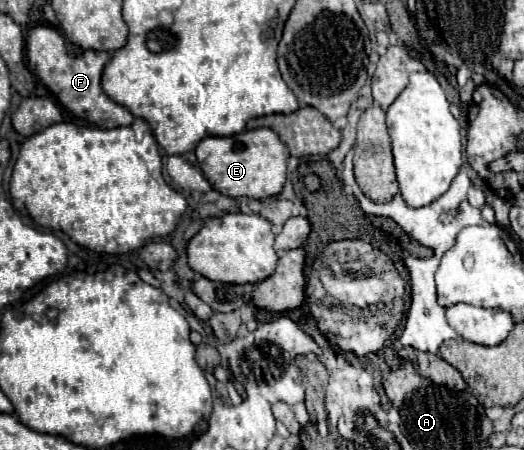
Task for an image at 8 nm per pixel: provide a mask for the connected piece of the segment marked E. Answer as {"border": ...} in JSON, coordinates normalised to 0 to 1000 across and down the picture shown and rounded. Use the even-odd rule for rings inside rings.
{"border":[[[487,284],[437,307],[395,302],[376,320],[372,342],[399,404],[429,436],[506,444],[540,422],[552,333],[517,284]]]}

